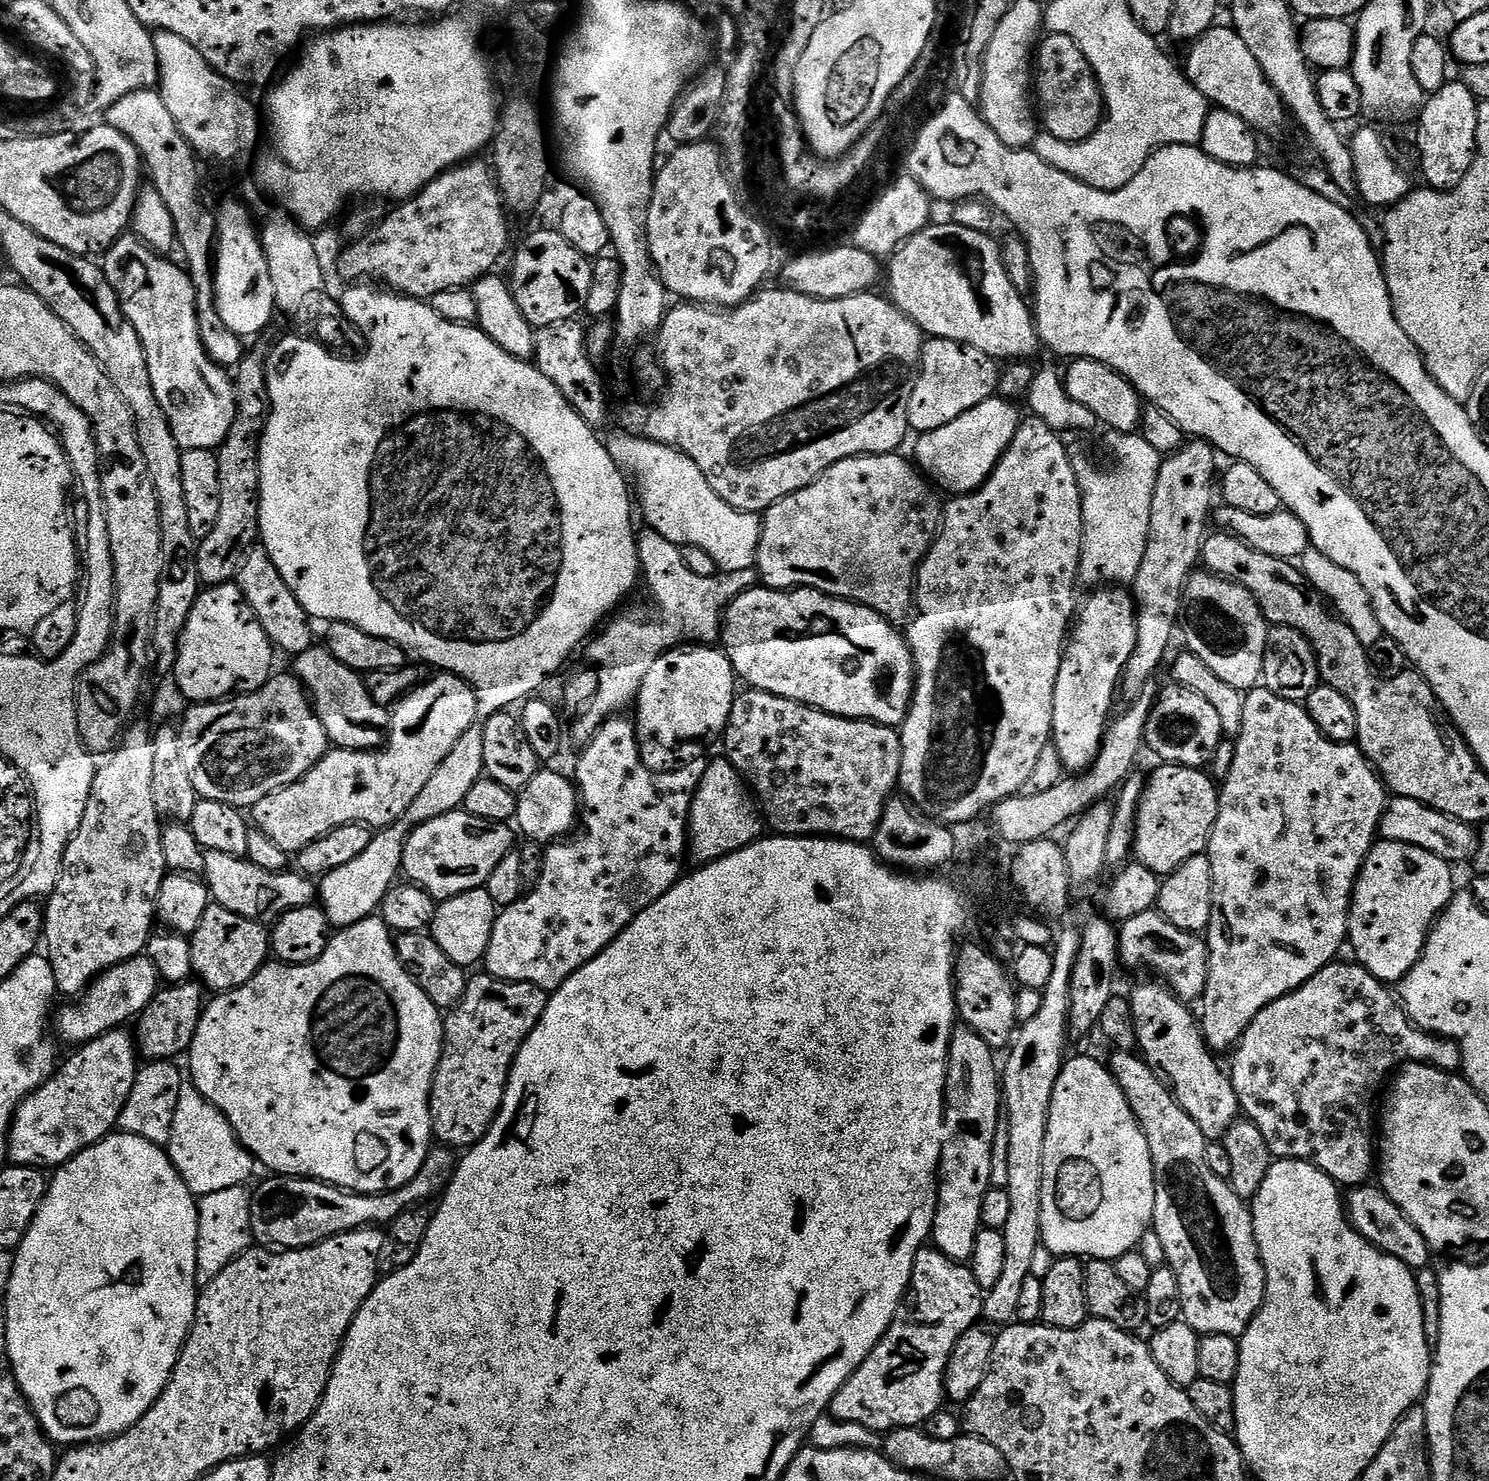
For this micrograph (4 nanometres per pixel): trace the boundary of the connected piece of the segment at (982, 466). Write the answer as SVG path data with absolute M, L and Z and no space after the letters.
M993 398L974 406L974 410L966 410L966 414L954 418L954 422L938 426L938 430L919 433L915 437L914 460L921 473L937 489L952 492L948 494L963 494L981 488L1020 429L1022 415L1016 408L1019 407L1011 400Z

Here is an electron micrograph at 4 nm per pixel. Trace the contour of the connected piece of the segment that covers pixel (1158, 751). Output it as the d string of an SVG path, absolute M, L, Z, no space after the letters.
M1175 682L1169 683L1169 688L1159 689L1144 738L1147 747L1152 747L1153 754L1161 756L1163 763L1207 769L1223 736L1222 718L1218 718L1214 706L1202 694L1194 694L1194 690L1186 690Z

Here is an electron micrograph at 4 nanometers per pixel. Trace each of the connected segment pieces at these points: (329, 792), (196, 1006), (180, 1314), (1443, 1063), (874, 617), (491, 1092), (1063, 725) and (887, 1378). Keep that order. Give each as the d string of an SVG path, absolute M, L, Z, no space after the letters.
M436 674L433 680L432 677L425 679L419 688L412 689L395 705L383 748L379 751L355 752L353 748L333 747L298 782L270 793L262 798L262 802L252 805L250 820L255 831L266 834L266 838L282 846L282 850L295 854L310 846L310 842L330 834L338 826L365 824L373 830L389 828L398 818L402 818L402 814L406 814L410 802L418 798L422 786L426 786L430 774L438 770L446 754L450 754L456 743L469 735L467 732L471 730L479 712L475 688L461 676Z
M199 982L173 984L157 992L155 1000L146 1006L146 1010L140 1013L134 1024L134 1027L136 1027L134 1039L139 1055L148 1062L154 1060L175 1061L176 1056L183 1057L187 1053L188 1047L194 1042L194 1034L198 1030L198 1022L200 1021L200 1015L204 1013L205 1003L206 989Z
M113 1131L104 1137L94 1146L90 1146L86 1150L82 1150L77 1156L70 1157L65 1164L60 1165L51 1173L48 1181L48 1192L42 1198L42 1206L38 1206L38 1214L34 1214L34 1222L30 1222L30 1230L26 1230L26 1238L22 1238L22 1242L14 1250L14 1274L10 1274L10 1286L6 1293L6 1303L3 1305L8 1315L8 1329L6 1330L6 1338L8 1339L8 1361L12 1364L12 1372L16 1375L18 1386L22 1390L22 1394L27 1398L32 1413L38 1418L44 1435L52 1441L53 1445L61 1446L79 1446L82 1444L91 1444L101 1440L118 1436L127 1428L133 1426L143 1418L146 1410L150 1410L150 1406L154 1406L154 1402L162 1394L164 1387L168 1385L168 1380L172 1376L174 1366L178 1362L180 1352L184 1349L184 1343L188 1340L188 1332L192 1328L192 1323L196 1317L196 1301L198 1299L198 1289L196 1287L196 1263L198 1262L198 1206L196 1205L197 1197L186 1186L186 1182L182 1182L182 1178L178 1174L178 1170L170 1162L167 1151L161 1145L154 1142L146 1142L146 1138L138 1138L129 1132Z
M1333 962L1327 964L1314 978L1310 978L1298 990L1294 990L1288 996L1278 998L1274 1003L1266 1005L1254 1018L1254 1022L1244 1031L1244 1036L1236 1045L1232 1056L1232 1068L1230 1075L1234 1094L1238 1094L1241 1113L1247 1119L1252 1120L1262 1130L1262 1138L1266 1138L1266 1146L1270 1146L1273 1157L1281 1160L1305 1160L1307 1164L1316 1167L1335 1180L1337 1185L1364 1186L1374 1176L1374 1136L1372 1140L1372 1103L1376 1100L1376 1091L1385 1087L1386 1081L1405 1064L1432 1064L1443 1072L1456 1072L1461 1067L1460 1045L1455 1040L1445 1040L1442 1036L1434 1036L1431 1032L1425 1032L1412 1023L1408 1013L1404 1011L1397 993L1384 981L1374 978L1361 965L1355 962L1340 964Z
M757 586L751 588L746 594L734 598L734 602L728 605L724 611L724 623L722 625L722 650L730 658L737 677L744 680L749 689L758 692L769 692L782 698L796 700L799 704L808 704L812 708L820 708L835 716L845 716L848 720L872 720L876 724L884 724L887 728L899 729L908 716L912 705L912 695L916 692L916 664L912 661L912 650L903 635L896 632L891 620L884 620L874 610L870 610L861 604L854 604L850 600L837 600L835 596L828 596L813 588L794 588L781 590L778 588L766 588Z
M487 974L473 975L469 979L466 994L447 1013L444 1022L444 1049L432 1083L432 1135L441 1145L453 1150L467 1150L474 1147L490 1130L490 1126L496 1121L496 1115L500 1113L518 1050L526 1042L534 1026L538 1026L548 1005L548 998L549 993L536 984L499 980Z
M1104 586L1093 592L1096 593L1085 604L1083 601L1075 617L1074 627L1066 641L1064 661L1058 670L1058 682L1054 690L1051 743L1058 750L1065 769L1072 774L1080 774L1091 768L1097 754L1100 753L1100 746L1104 743L1104 735L1113 715L1112 703L1115 702L1116 696L1118 700L1124 667L1130 662L1130 654L1134 654L1138 638L1135 599L1129 593L1127 596L1124 593L1127 591L1120 586Z
M925 1246L914 1258L912 1281L908 1292L898 1306L892 1325L884 1337L874 1346L872 1353L858 1366L858 1370L834 1394L830 1415L842 1422L858 1422L881 1434L889 1434L897 1428L919 1429L938 1409L945 1407L944 1375L954 1350L954 1342L966 1330L970 1330L981 1319L984 1310L984 1292L978 1286L971 1267L959 1260L952 1260L935 1246Z

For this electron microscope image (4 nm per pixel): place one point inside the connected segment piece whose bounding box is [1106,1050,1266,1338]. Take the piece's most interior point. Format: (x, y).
(1207, 1231)

